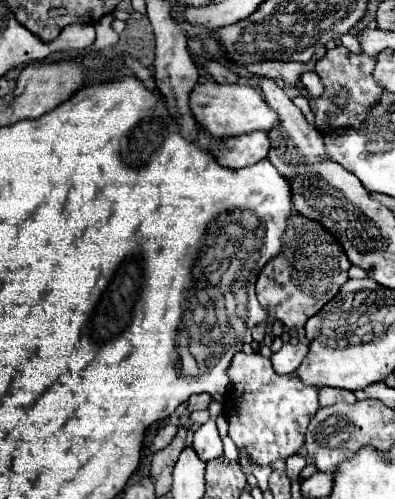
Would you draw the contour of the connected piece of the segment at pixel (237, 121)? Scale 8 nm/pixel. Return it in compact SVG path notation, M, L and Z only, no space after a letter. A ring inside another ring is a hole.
M213 81L197 83L189 95L189 107L195 121L217 139L249 131L269 131L277 125L277 113L263 101L257 89L247 85L221 85Z

